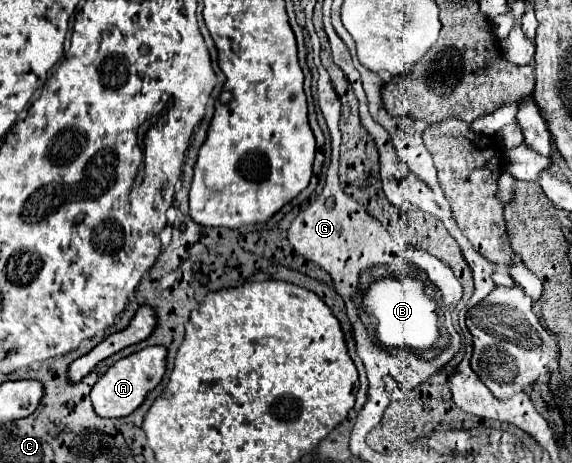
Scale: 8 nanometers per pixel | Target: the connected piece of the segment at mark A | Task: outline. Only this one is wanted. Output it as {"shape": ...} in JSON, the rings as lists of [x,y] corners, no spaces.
{"shape":[[[155,345],[155,347],[139,349],[129,357],[119,359],[115,365],[111,365],[107,373],[91,389],[91,401],[95,413],[99,413],[99,417],[125,417],[133,413],[143,403],[145,395],[153,387],[157,387],[157,383],[163,379],[165,357],[167,357],[167,349]]]}

